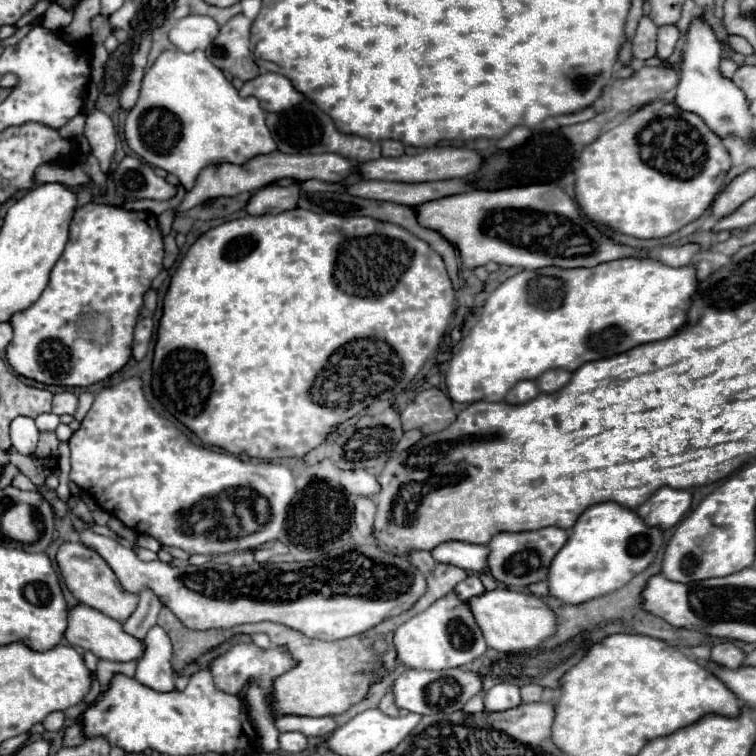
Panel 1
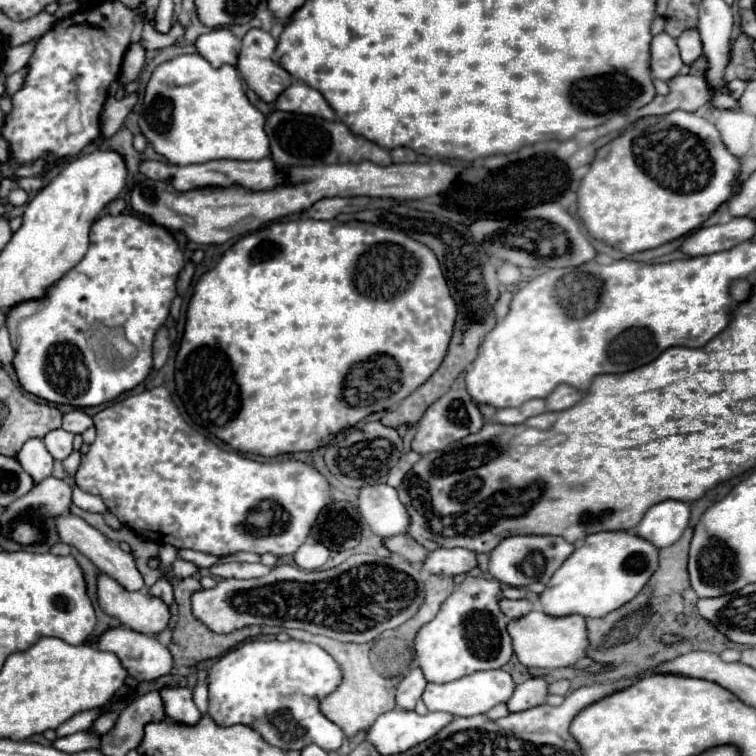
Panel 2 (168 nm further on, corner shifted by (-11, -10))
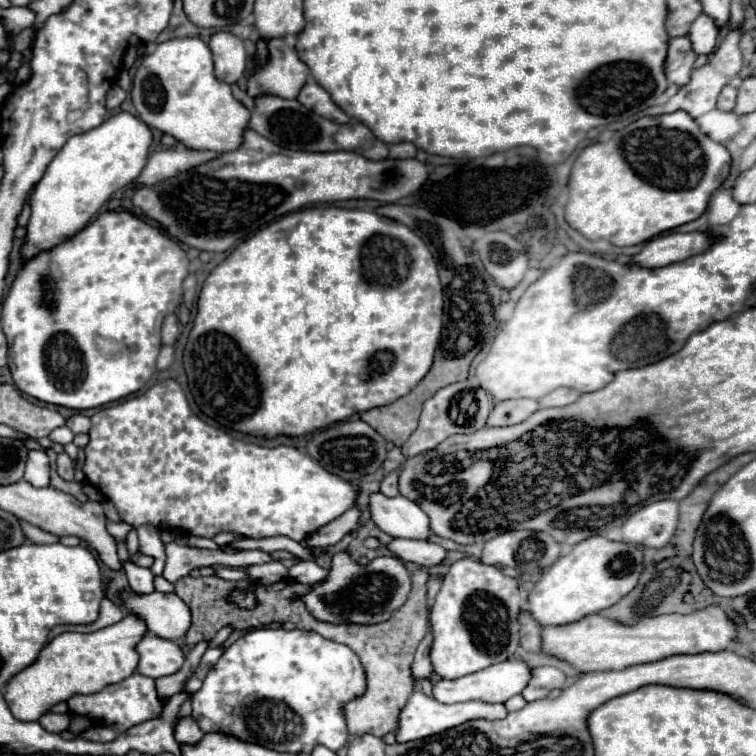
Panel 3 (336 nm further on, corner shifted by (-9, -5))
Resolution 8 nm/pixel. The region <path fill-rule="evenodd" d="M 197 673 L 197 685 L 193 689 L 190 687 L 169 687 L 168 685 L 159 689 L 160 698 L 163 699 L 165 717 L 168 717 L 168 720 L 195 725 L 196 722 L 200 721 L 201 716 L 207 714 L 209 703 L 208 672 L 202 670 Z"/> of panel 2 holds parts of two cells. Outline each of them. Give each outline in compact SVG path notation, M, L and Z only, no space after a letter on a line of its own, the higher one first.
M202 670L197 672L197 685L193 688L193 702L196 703L198 711L202 715L207 714L208 703L209 703L209 685L208 685L208 672Z
M164 685L159 689L160 698L163 699L165 717L172 722L184 722L195 725L202 715L193 702L193 689L190 687L169 687Z

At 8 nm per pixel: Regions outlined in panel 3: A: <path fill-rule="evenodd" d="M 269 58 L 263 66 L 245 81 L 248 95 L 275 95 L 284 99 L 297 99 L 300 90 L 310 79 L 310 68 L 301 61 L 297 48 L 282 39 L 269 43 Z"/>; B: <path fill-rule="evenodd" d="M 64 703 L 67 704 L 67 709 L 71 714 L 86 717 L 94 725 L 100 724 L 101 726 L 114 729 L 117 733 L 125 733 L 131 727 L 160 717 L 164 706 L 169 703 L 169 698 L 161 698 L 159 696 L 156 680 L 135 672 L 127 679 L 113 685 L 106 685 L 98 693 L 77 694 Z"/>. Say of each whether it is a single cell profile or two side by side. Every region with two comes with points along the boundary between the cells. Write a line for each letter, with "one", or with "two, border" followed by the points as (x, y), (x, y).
A: one
B: one

